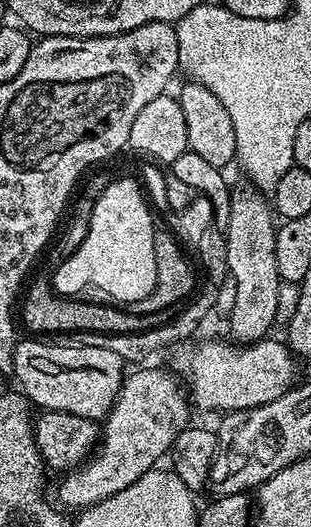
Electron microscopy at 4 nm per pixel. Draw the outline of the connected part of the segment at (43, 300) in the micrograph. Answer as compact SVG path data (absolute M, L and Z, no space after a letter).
M30 281L19 302L20 321L22 318L25 321L26 328L34 330L37 333L34 335L37 336L74 334L75 332L83 332L84 334L130 334L170 322L175 313L172 306L163 308L159 312L136 314L117 304L102 304L84 298L64 298L61 294L56 293L52 286L45 290L45 283Z

